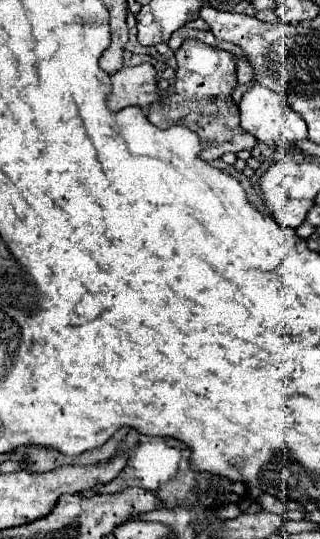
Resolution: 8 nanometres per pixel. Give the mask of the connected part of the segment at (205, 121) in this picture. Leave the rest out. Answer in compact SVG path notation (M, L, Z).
M187 39L181 49L175 51L175 57L179 65L175 95L171 95L165 103L155 103L149 107L149 121L159 129L183 125L197 133L201 141L201 159L207 163L219 159L227 151L251 151L257 145L257 139L239 127L239 107L231 99L231 93L237 87L237 65L233 61L233 53Z

